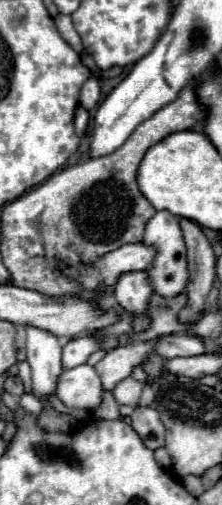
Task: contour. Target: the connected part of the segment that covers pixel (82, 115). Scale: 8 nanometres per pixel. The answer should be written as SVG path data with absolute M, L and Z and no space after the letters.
M76 107L76 113L74 113L74 127L76 127L76 133L78 133L78 135L84 135L86 125L88 125L88 111L86 111L84 107Z

